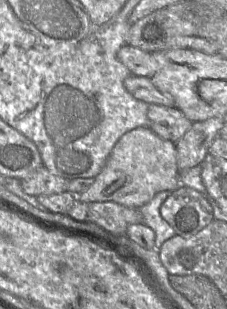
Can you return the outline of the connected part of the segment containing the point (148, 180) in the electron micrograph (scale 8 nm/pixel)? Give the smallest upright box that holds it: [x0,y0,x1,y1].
[73,127,180,208]

